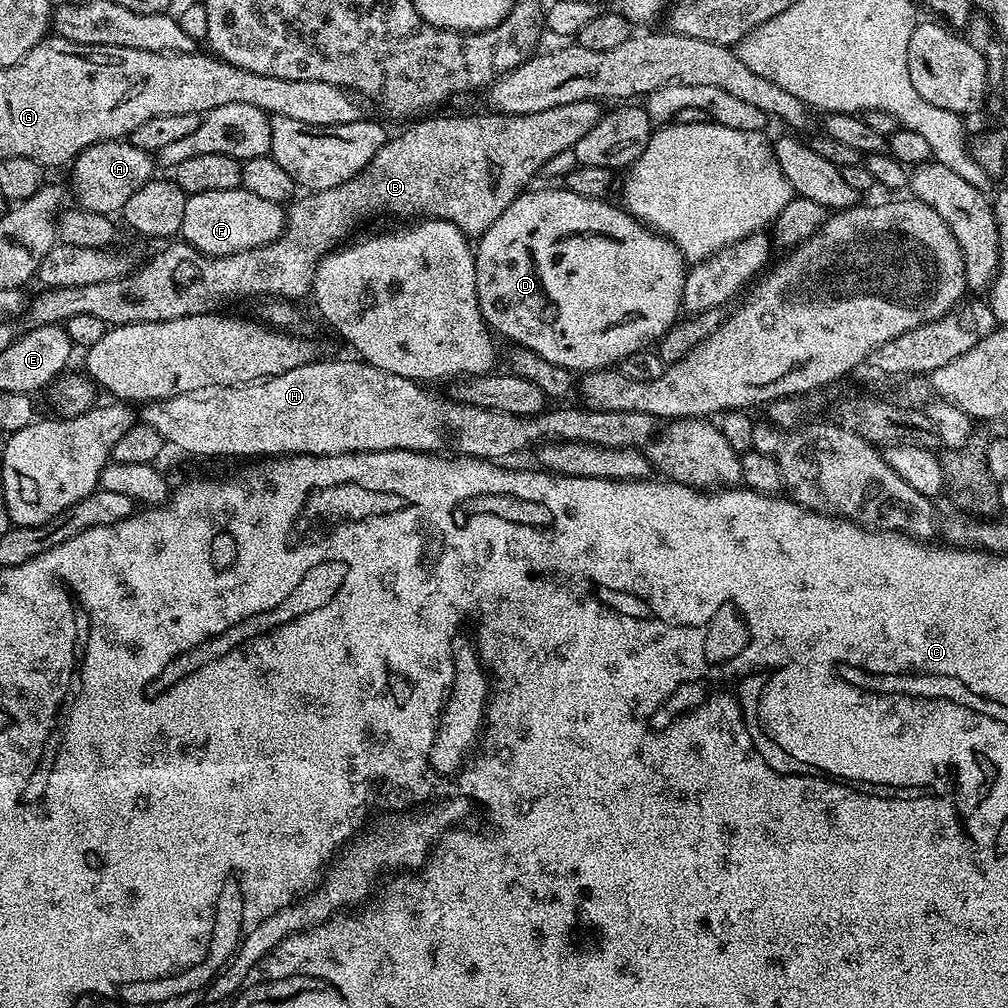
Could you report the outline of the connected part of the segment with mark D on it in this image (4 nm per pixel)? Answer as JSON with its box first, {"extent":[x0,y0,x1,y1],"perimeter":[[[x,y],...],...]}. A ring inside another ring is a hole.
{"extent":[474,186,686,374],"perimeter":[[[567,186],[560,188],[536,188],[520,193],[506,210],[502,210],[502,218],[486,230],[478,238],[474,248],[476,258],[476,297],[480,313],[489,329],[497,337],[505,336],[513,345],[534,350],[534,354],[542,354],[546,362],[554,362],[559,368],[569,368],[573,374],[593,372],[599,368],[611,368],[619,365],[630,354],[651,349],[664,335],[671,330],[682,312],[684,302],[684,277],[686,261],[678,246],[667,236],[661,235],[655,228],[629,214],[619,203],[607,204],[607,199],[584,198],[582,194],[574,194]]]}

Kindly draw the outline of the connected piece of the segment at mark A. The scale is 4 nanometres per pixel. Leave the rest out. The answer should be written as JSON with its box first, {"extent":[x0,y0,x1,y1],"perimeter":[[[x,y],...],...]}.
{"extent":[70,139,154,216],"perimeter":[[[127,139],[98,142],[86,150],[82,150],[70,165],[72,171],[72,192],[76,195],[75,203],[81,208],[97,212],[103,216],[119,213],[130,202],[130,194],[138,190],[147,180],[153,179],[154,160],[149,153],[138,150]]]}

